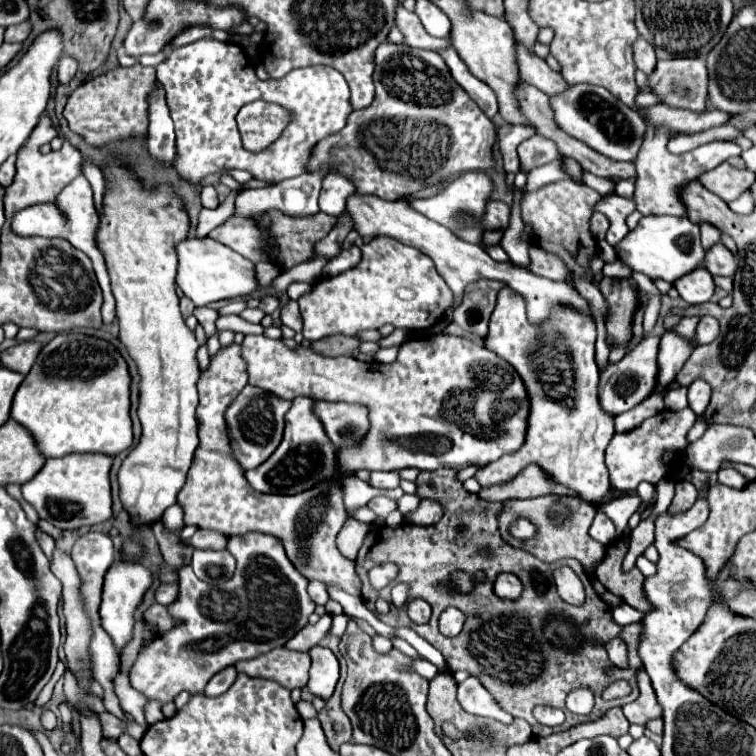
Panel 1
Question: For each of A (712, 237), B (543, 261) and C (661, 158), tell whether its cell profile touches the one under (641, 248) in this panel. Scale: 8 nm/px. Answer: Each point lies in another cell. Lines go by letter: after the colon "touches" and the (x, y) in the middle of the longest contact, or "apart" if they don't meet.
A: touches (700, 240)
B: apart
C: touches (666, 214)

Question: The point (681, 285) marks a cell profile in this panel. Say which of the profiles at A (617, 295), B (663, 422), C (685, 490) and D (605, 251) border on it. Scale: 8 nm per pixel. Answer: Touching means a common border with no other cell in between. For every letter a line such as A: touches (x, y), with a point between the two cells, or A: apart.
A: apart
B: apart
C: apart
D: apart

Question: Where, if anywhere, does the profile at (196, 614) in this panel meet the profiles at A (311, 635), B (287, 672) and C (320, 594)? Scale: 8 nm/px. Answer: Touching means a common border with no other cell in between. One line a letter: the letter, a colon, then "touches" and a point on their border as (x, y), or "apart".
A: touches (295, 634)
B: touches (259, 654)
C: touches (309, 594)

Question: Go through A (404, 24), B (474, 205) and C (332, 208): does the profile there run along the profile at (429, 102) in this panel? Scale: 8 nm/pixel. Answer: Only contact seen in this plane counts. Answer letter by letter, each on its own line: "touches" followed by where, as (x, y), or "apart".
A: touches (420, 48)
B: touches (465, 173)
C: touches (346, 176)

